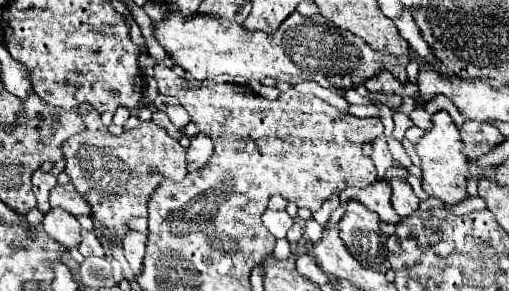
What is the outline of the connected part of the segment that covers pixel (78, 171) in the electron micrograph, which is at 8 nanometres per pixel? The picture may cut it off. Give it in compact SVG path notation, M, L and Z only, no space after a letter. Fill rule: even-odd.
M95 109L83 111L85 131L69 137L63 143L63 157L67 161L65 173L71 177L75 189L87 199L93 209L93 217L99 219L117 239L123 233L135 229L147 233L147 201L153 189L163 177L181 181L187 175L185 149L163 127L153 121L143 121L141 127L125 131L121 137L113 137L99 119ZM137 173L141 175L137 179Z

